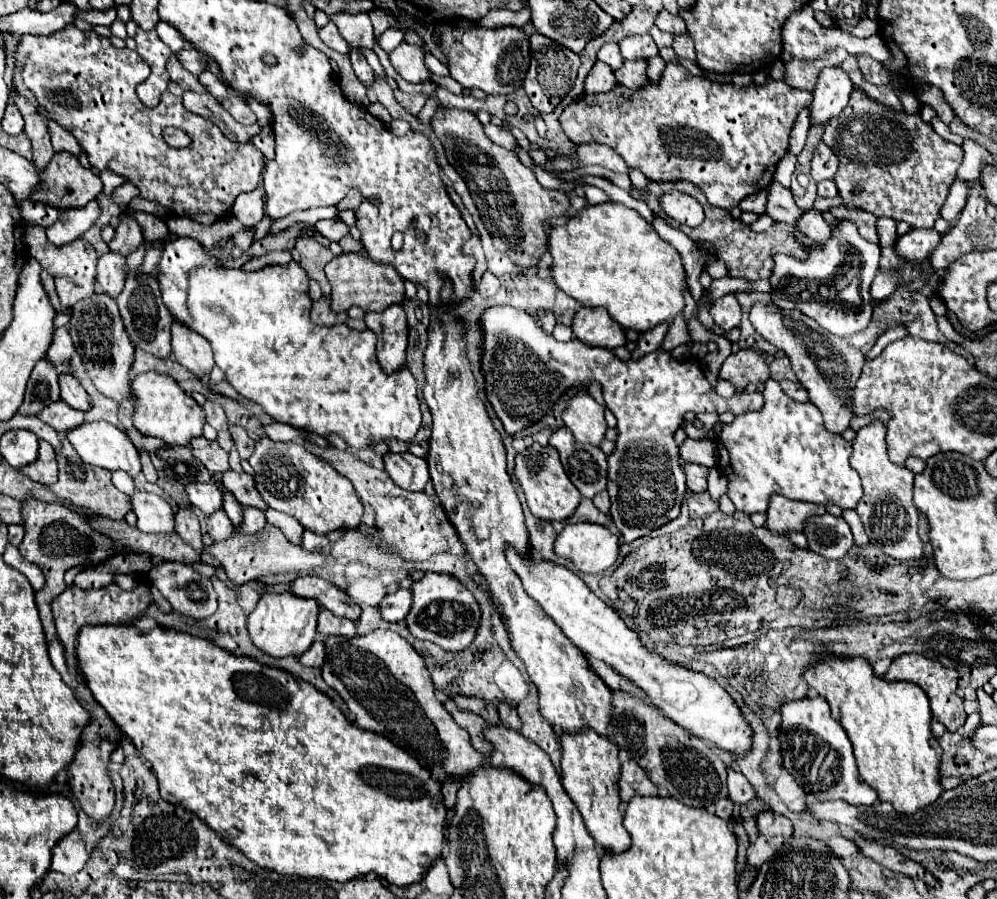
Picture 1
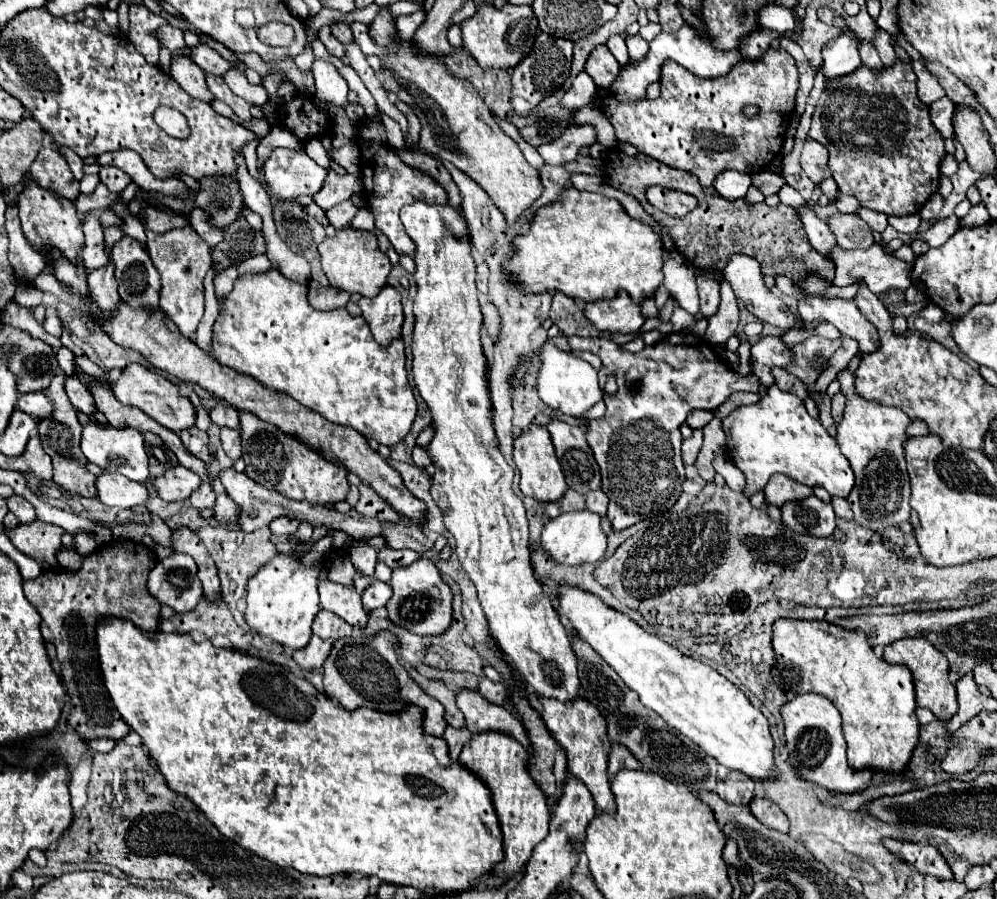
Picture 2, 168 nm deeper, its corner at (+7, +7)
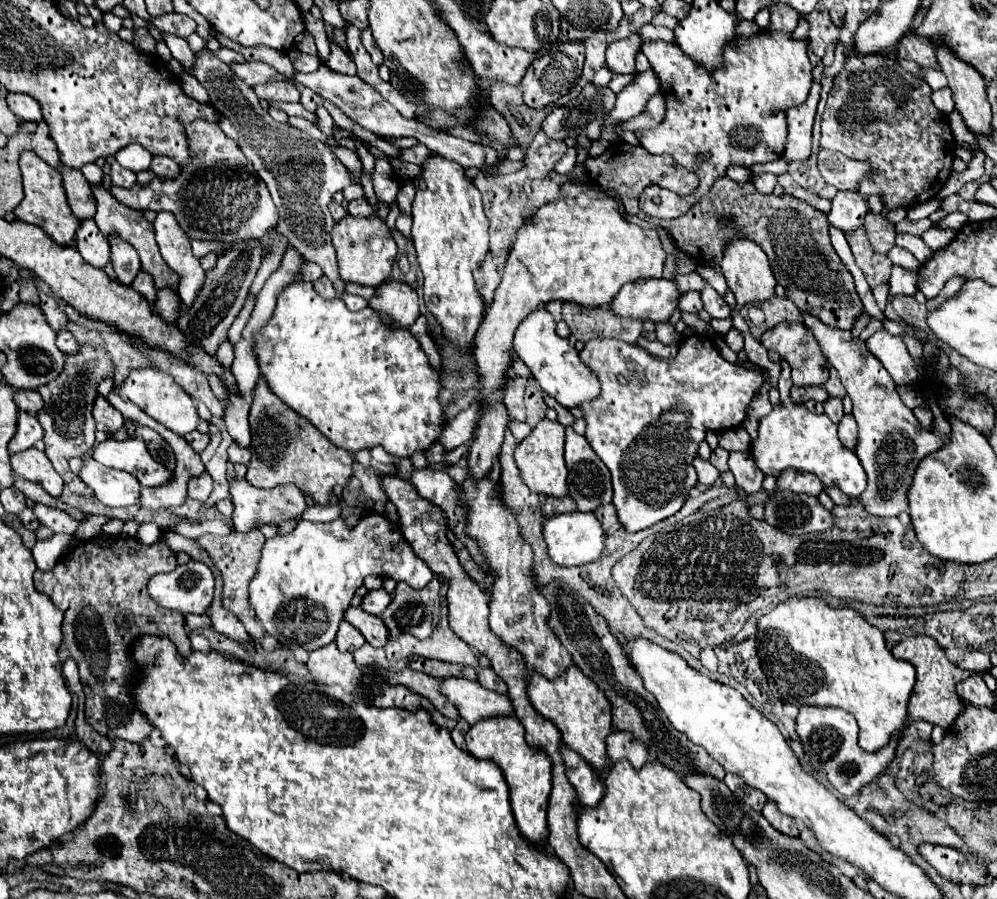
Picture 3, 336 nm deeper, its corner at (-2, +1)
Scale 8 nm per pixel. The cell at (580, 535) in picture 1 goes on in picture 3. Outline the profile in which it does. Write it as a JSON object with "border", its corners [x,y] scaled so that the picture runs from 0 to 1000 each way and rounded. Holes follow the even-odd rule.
{"border":[[[575,568],[575,571],[563,571],[563,573],[549,575],[547,582],[545,582],[545,600],[549,604],[551,620],[559,628],[575,631],[575,628],[593,626],[593,624],[597,624],[597,620],[601,620],[601,615],[605,613],[607,591],[601,584],[599,575],[595,575],[595,571]]]}

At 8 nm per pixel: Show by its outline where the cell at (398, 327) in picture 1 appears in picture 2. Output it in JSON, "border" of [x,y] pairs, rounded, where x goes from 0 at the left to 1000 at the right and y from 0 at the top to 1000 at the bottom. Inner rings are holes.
{"border":[[[387,317],[375,333],[361,333],[359,339],[363,344],[363,353],[371,362],[375,377],[383,386],[389,386],[395,377],[401,375],[405,348],[401,326],[395,319]]]}

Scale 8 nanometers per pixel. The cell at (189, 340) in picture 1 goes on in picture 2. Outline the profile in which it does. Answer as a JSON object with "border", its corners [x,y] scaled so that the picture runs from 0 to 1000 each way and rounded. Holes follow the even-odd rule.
{"border":[[[193,253],[166,257],[162,261],[154,261],[152,257],[146,257],[146,261],[148,261],[148,270],[146,270],[148,284],[162,308],[160,344],[164,346],[164,353],[171,355],[185,375],[193,377],[199,366],[199,359],[205,350],[203,313],[213,293],[213,277],[207,268],[203,268],[199,264],[199,259]]]}

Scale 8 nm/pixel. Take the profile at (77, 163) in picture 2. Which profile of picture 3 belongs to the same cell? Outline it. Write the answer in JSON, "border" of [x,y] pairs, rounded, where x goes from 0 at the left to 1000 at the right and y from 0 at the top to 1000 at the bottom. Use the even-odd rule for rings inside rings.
{"border":[[[101,206],[97,208],[91,208],[93,210],[93,217],[97,221],[97,239],[95,239],[95,248],[97,253],[101,255],[103,261],[109,261],[109,259],[119,259],[121,266],[125,266],[127,270],[133,273],[133,277],[139,281],[139,288],[141,288],[141,301],[149,304],[155,313],[155,321],[163,321],[163,319],[170,319],[174,324],[178,324],[178,317],[180,317],[180,306],[168,297],[168,293],[163,290],[161,281],[159,281],[159,275],[157,275],[157,268],[155,268],[155,261],[153,261],[153,250],[143,241],[141,235],[135,235],[135,232],[127,232],[125,228],[121,228],[117,221],[113,221],[111,215],[107,215]]]}

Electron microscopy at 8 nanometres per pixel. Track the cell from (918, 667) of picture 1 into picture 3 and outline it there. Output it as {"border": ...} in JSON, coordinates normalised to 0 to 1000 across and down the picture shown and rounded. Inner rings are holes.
{"border":[[[928,706],[912,709],[912,711],[902,713],[894,722],[894,726],[900,733],[912,735],[920,744],[920,758],[918,758],[918,764],[914,769],[912,784],[910,784],[912,798],[916,802],[920,802],[920,800],[932,802],[932,804],[942,806],[946,811],[954,809],[954,802],[958,802],[958,798],[962,795],[962,789],[964,789],[964,778],[962,778],[960,769],[958,769],[958,760],[962,760],[966,753],[970,753],[972,746],[956,740],[950,733],[948,724],[942,720],[942,715],[938,711],[934,711],[934,709],[928,709]]]}

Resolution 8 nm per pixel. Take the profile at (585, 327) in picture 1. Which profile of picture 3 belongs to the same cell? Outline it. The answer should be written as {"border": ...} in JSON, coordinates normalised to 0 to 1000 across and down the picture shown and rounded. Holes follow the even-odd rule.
{"border":[[[641,310],[625,317],[613,344],[623,353],[669,357],[681,337],[681,319],[675,310]]]}

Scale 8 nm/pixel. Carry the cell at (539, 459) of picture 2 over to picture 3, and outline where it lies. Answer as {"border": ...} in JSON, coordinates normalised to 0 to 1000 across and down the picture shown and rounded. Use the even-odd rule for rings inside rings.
{"border":[[[543,466],[535,479],[519,495],[515,511],[517,517],[521,519],[523,533],[527,539],[541,551],[555,551],[555,553],[565,553],[569,551],[569,519],[565,511],[565,491],[567,491],[567,475],[561,468],[551,468]]]}

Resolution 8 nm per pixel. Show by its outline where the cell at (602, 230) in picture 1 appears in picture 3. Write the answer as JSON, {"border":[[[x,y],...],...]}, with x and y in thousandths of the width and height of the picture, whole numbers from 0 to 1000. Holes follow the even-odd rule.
{"border":[[[565,204],[563,215],[557,224],[543,228],[535,239],[533,246],[529,246],[521,257],[519,266],[513,273],[513,281],[509,288],[509,295],[505,297],[503,315],[496,324],[496,335],[486,348],[486,357],[476,375],[476,397],[480,404],[480,415],[482,415],[482,428],[484,428],[484,444],[486,444],[486,457],[478,471],[474,493],[470,497],[470,526],[474,535],[480,535],[488,531],[494,522],[494,513],[498,504],[503,502],[505,495],[505,484],[509,479],[509,457],[503,446],[505,442],[505,426],[509,424],[509,413],[513,408],[513,397],[511,388],[515,386],[515,366],[517,362],[533,346],[537,339],[551,337],[557,333],[563,335],[575,335],[583,341],[595,344],[595,341],[607,341],[613,339],[615,330],[621,326],[621,321],[627,315],[639,313],[641,308],[663,308],[665,293],[667,293],[669,281],[663,275],[663,268],[659,264],[657,255],[643,255],[629,244],[625,244],[621,235],[619,221],[597,212],[589,210],[583,206],[575,204]]]}

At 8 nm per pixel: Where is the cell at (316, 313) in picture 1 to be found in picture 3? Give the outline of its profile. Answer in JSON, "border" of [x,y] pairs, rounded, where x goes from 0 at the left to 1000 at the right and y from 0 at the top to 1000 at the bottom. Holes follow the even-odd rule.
{"border":[[[326,306],[320,308],[320,310],[316,310],[316,313],[314,313],[314,319],[316,319],[316,324],[318,324],[322,330],[328,330],[328,333],[332,333],[332,330],[338,328],[336,321],[334,321],[334,315],[328,313]]]}

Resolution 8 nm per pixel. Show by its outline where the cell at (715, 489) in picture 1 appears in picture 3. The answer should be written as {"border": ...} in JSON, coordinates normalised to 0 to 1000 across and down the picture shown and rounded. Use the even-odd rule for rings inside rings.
{"border":[[[733,502],[731,506],[731,522],[737,528],[739,542],[747,548],[759,548],[765,537],[765,526],[757,517],[753,502]]]}

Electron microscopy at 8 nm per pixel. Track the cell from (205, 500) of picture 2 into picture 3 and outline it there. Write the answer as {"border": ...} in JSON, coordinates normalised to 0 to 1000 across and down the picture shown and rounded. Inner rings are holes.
{"border":[[[202,526],[200,531],[194,531],[192,537],[188,539],[188,551],[192,555],[198,555],[198,557],[206,557],[210,551],[212,551],[212,544],[214,544],[214,535],[208,526]]]}

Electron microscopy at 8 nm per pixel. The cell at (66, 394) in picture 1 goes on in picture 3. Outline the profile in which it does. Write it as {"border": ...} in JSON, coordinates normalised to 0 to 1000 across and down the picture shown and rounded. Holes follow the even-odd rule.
{"border":[[[97,442],[93,464],[97,468],[97,477],[105,479],[105,482],[115,482],[123,471],[121,459],[117,455],[113,455],[113,451],[105,442]]]}

